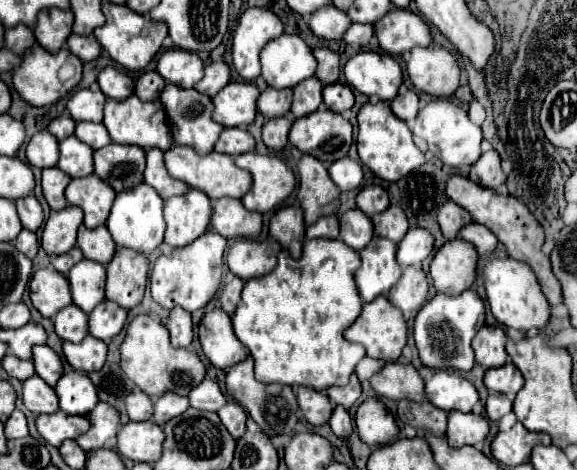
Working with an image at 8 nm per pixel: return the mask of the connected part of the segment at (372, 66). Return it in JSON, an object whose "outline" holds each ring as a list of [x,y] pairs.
{"outline":[[[362,51],[348,59],[344,77],[350,87],[364,95],[378,95],[382,101],[392,101],[402,85],[402,69],[388,53]]]}

